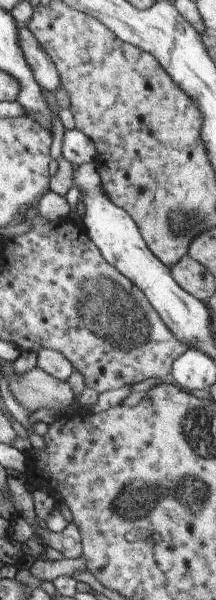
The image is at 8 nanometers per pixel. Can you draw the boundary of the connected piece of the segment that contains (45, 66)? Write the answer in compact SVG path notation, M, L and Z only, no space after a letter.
M18 24L16 32L19 47L23 48L23 59L27 62L35 83L39 87L53 92L60 85L59 74L53 61L37 43L25 24Z

